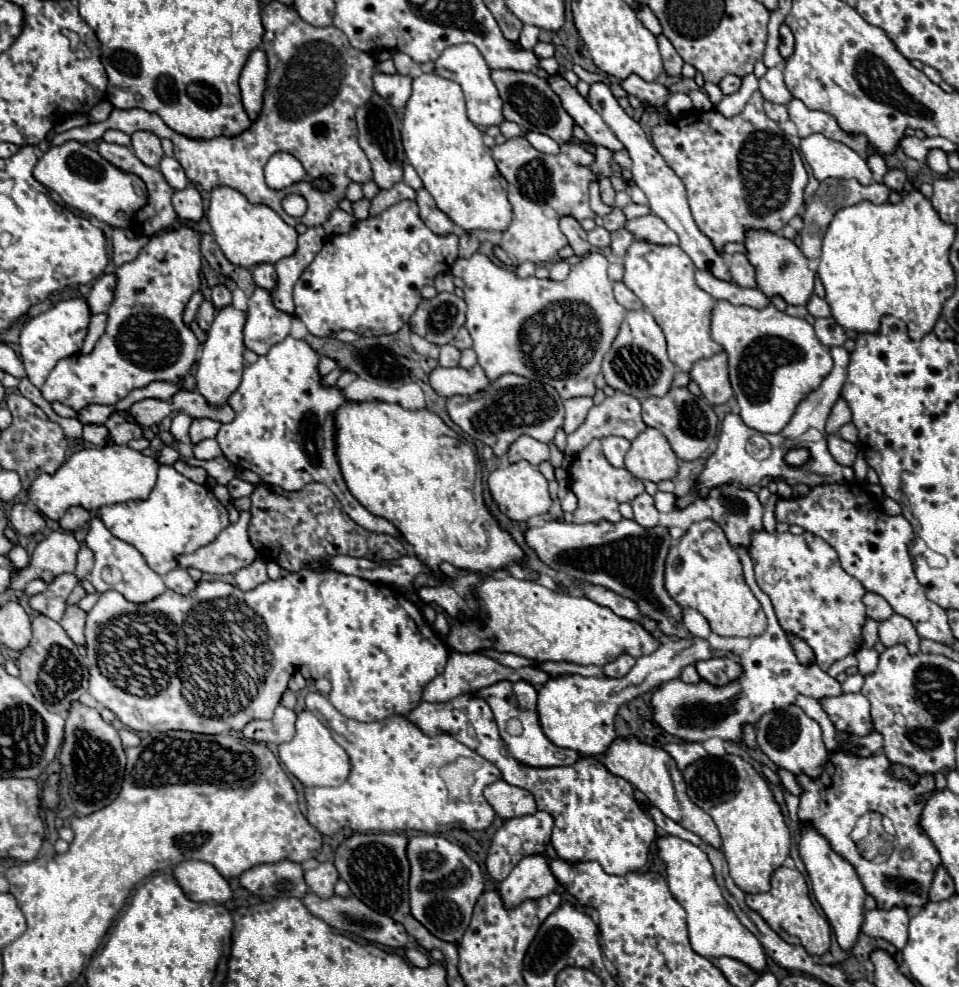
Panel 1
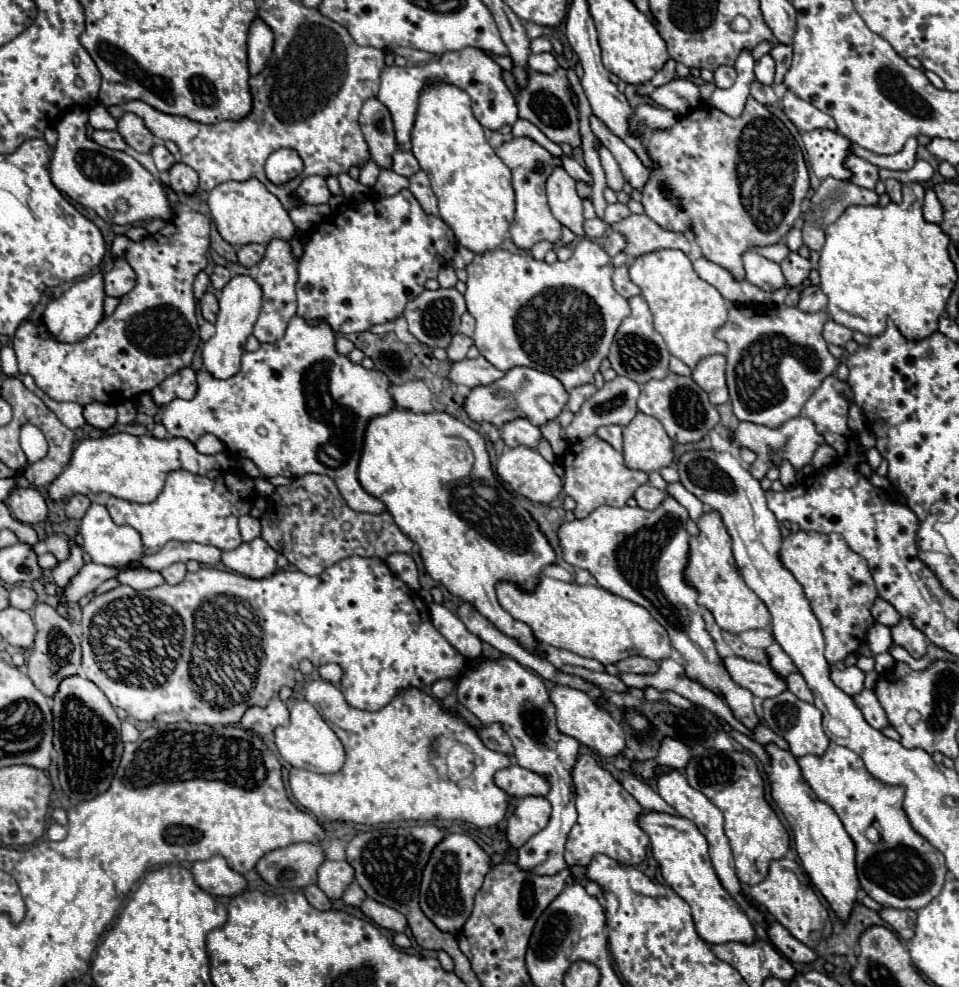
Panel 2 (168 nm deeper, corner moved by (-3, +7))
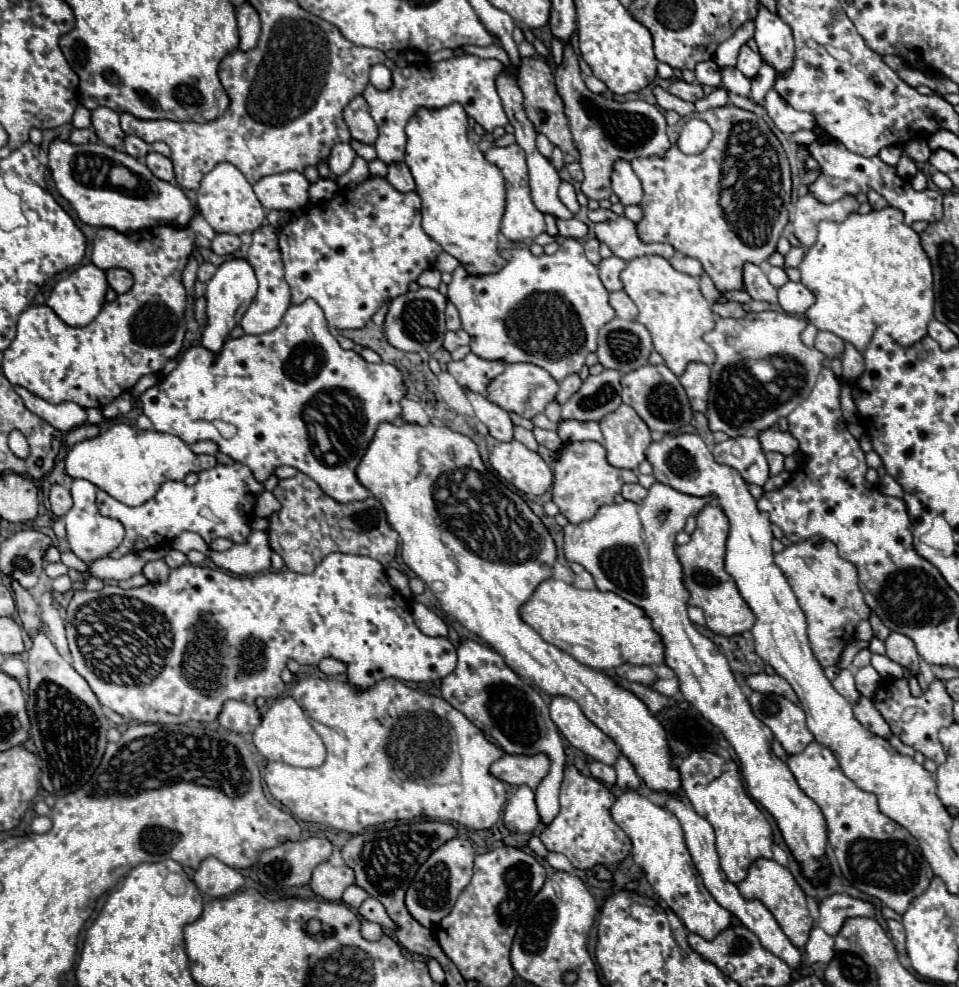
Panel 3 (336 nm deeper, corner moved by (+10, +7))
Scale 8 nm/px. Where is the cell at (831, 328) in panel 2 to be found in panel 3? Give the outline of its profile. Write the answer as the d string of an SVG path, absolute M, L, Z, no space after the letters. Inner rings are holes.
M818 332L816 334L816 344L814 344L816 350L820 350L822 354L826 354L828 358L834 358L834 356L842 356L844 352L844 340L838 338L836 334L832 332Z

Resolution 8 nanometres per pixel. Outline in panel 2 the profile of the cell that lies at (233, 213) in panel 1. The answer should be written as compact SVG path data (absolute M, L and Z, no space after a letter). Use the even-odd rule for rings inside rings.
M249 178L245 182L223 182L215 186L209 192L209 212L215 220L215 226L225 242L231 242L231 246L239 248L247 242L267 244L271 238L287 238L291 240L295 234L295 226L289 218L289 212L283 208L283 204L273 196L257 178Z

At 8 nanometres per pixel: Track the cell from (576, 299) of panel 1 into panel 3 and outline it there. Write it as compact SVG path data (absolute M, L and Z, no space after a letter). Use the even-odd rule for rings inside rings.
M566 238L560 242L560 248L556 254L548 256L548 254L542 254L542 256L534 256L528 248L510 248L510 250L502 250L502 258L506 260L506 266L502 270L498 270L496 274L470 274L466 270L466 266L458 266L454 272L452 272L452 282L448 284L448 300L458 308L460 312L460 318L462 318L462 328L470 334L470 350L484 358L484 360L496 360L496 362L506 362L506 364L512 364L512 362L530 362L530 364L536 364L544 370L548 370L552 374L552 378L556 382L562 382L566 376L570 374L578 374L580 368L584 366L584 358L590 354L590 352L596 352L596 338L598 338L598 330L610 322L614 318L614 308L608 304L608 290L602 286L600 278L598 278L598 266L594 266L584 250L582 250L582 244L578 240L572 240L572 238Z

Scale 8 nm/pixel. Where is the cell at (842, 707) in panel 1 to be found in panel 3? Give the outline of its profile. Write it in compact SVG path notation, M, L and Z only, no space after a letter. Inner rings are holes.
M860 698L856 704L854 704L854 716L856 720L866 726L870 732L874 732L876 736L882 736L882 738L888 738L890 736L890 728L886 724L886 720L882 718L882 714L872 706L872 700L870 698Z

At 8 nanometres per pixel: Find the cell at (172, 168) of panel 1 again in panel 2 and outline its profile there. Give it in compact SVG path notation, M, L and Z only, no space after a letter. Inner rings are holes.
M155 144L155 146L151 148L151 156L153 156L155 166L157 166L159 172L167 172L167 170L171 168L171 164L175 164L173 154L171 154L163 144Z

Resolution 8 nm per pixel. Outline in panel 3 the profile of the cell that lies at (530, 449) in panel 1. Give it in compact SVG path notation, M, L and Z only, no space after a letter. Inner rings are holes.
M466 390L466 396L468 396L470 404L474 406L476 418L490 430L490 436L494 436L500 442L510 442L514 438L512 436L514 424L506 410L502 410L496 404L490 404L482 394L474 394L474 392Z

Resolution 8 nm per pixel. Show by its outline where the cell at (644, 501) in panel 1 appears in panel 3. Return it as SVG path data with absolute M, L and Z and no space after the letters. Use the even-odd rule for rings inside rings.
M624 484L622 486L622 496L624 500L630 500L630 502L642 502L646 498L648 490L642 488L640 484Z

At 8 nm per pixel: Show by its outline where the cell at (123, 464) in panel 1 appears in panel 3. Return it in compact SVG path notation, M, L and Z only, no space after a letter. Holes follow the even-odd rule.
M113 424L106 432L74 444L68 450L64 464L70 478L88 480L126 506L140 506L156 494L164 480L184 480L188 472L202 472L218 462L214 456L194 454L190 446L174 434Z

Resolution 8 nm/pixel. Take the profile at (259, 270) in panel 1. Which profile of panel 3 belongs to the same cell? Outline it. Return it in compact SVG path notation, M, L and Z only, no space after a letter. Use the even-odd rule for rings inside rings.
M216 234L216 238L212 240L212 250L220 256L228 256L234 254L236 250L240 250L242 240L234 234Z

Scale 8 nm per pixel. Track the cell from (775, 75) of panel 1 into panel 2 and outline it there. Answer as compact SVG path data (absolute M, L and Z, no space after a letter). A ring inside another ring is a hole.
M769 54L761 56L757 62L755 62L755 78L767 86L773 84L773 74L775 74L775 62Z

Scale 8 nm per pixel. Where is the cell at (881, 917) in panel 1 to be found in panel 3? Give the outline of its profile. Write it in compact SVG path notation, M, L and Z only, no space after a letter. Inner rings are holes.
M886 920L886 924L888 924L888 932L890 932L890 938L892 938L896 950L904 954L904 926L902 926L902 922Z

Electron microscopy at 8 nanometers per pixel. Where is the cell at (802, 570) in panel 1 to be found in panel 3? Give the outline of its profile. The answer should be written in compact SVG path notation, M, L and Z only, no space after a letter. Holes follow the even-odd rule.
M808 538L790 544L782 552L774 554L774 562L784 572L800 602L800 608L808 618L808 640L820 666L826 668L838 664L838 656L842 654L844 646L854 640L856 624L872 614L858 588L856 566L840 558L838 548L822 538Z

